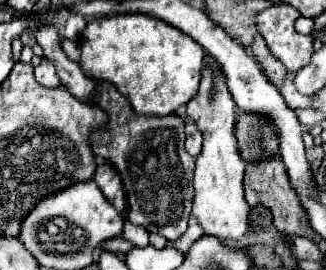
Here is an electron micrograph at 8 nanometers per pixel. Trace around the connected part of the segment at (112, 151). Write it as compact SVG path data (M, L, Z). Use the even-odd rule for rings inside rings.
M98 84L100 90L94 100L98 100L98 106L110 114L108 128L119 127L114 131L97 129L90 134L92 150L96 156L106 158L118 168L128 198L128 220L172 242L186 232L192 210L194 158L184 150L184 120L176 114L138 116L112 84ZM120 136L125 136L126 140Z

